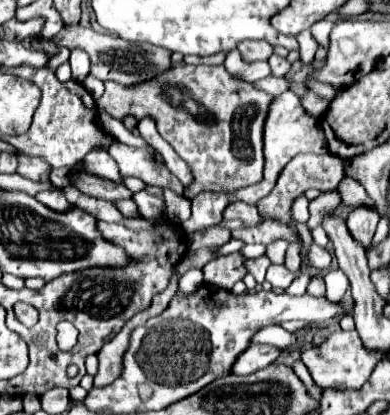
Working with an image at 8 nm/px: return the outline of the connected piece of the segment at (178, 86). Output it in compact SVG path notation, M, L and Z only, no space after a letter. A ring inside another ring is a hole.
M173 66L169 72L133 86L125 88L117 82L107 80L105 92L96 104L98 109L109 112L115 118L143 116L167 118L175 110L177 128L175 132L165 132L173 136L167 140L179 156L191 166L197 178L197 194L203 190L231 192L243 186L261 182L263 178L263 118L267 118L267 106L273 96L267 96L253 88L253 84L241 82L231 76L225 66ZM139 94L159 94L159 96L139 96Z

